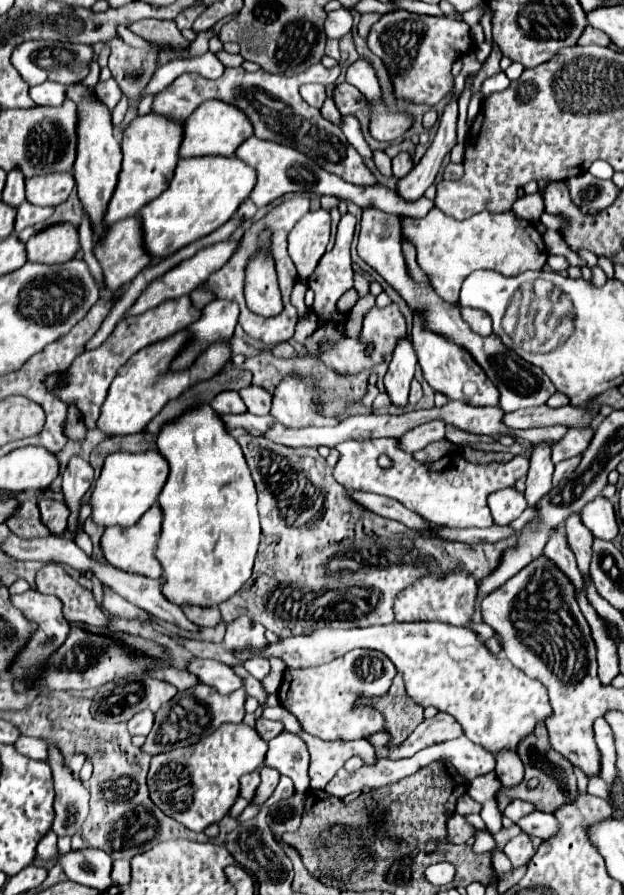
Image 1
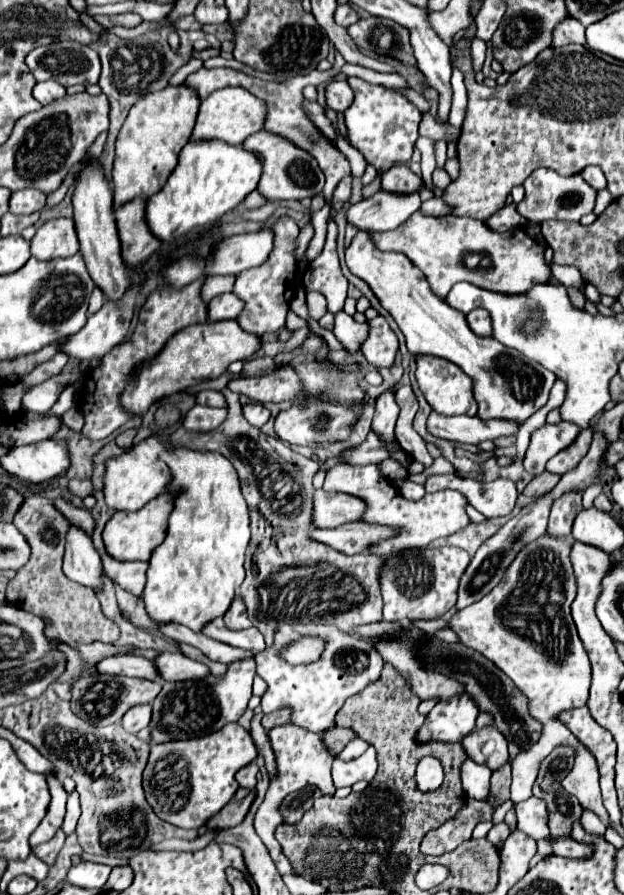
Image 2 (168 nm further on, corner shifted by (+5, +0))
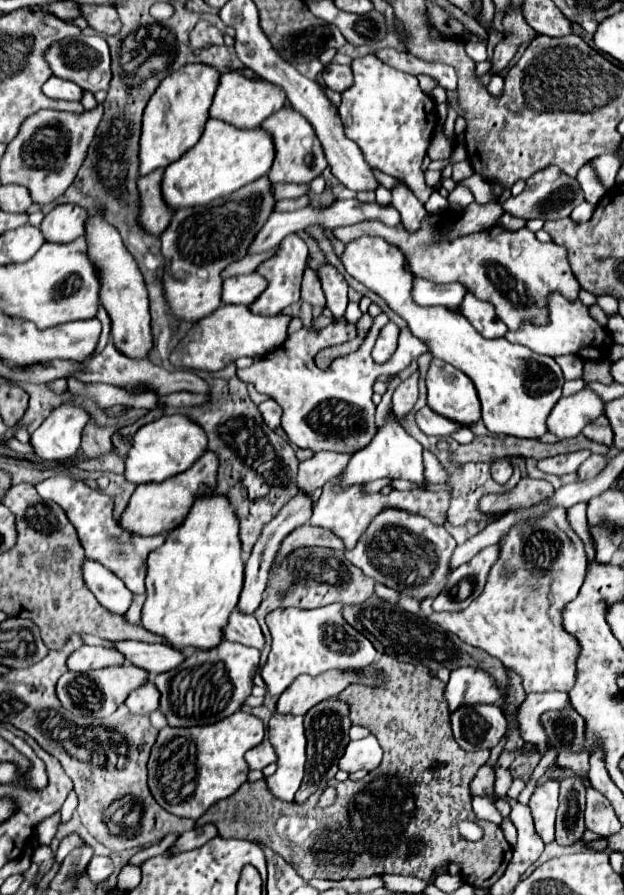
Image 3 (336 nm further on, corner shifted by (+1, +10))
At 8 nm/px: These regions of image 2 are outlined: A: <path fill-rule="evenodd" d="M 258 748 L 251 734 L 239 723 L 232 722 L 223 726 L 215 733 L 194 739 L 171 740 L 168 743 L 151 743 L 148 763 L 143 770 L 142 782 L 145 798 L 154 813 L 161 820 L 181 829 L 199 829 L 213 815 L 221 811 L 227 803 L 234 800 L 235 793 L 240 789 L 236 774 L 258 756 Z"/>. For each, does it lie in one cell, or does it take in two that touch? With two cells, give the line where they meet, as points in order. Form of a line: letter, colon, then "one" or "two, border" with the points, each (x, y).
A: one

